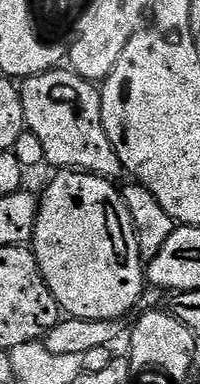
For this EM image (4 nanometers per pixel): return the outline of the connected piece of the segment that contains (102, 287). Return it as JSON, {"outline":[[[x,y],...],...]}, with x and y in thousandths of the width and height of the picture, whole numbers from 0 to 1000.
{"outline":[[[290,445],[265,456],[275,461],[235,477],[230,495],[200,503],[190,557],[170,583],[160,656],[200,695],[200,716],[220,716],[220,737],[240,737],[240,758],[260,758],[290,802],[315,818],[400,831],[520,831],[525,836],[605,839],[625,815],[660,813],[655,818],[665,818],[695,802],[720,750],[720,682],[700,664],[700,643],[680,633],[680,602],[660,591],[660,560],[640,560],[640,539],[610,516],[605,490],[555,464],[490,461],[445,445]]]}

